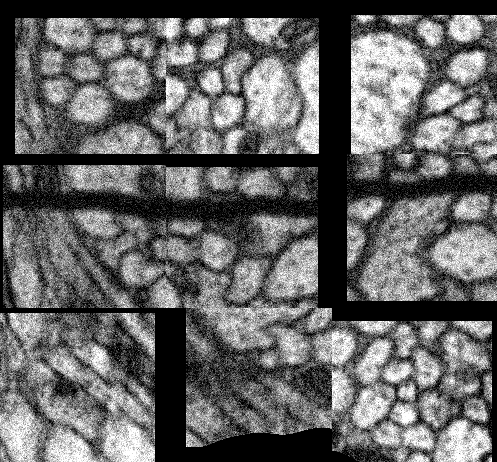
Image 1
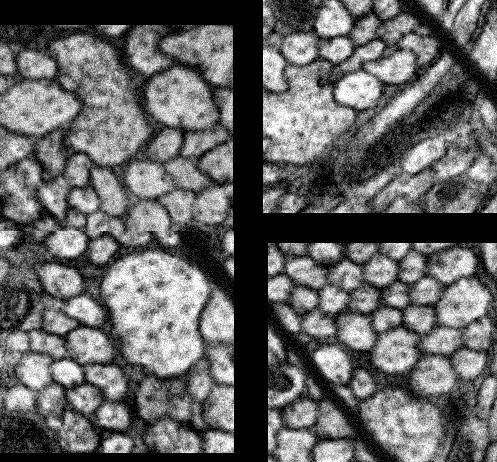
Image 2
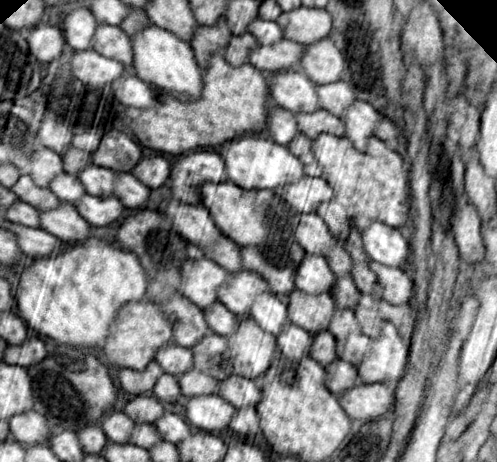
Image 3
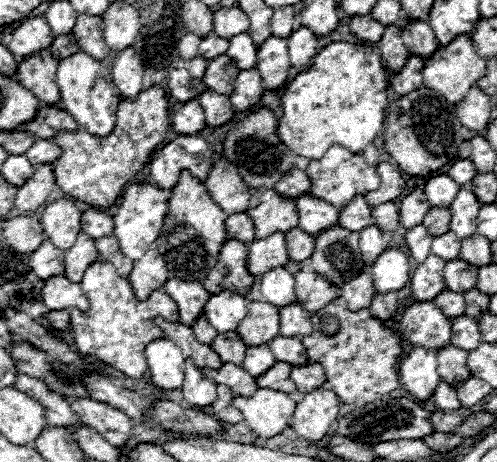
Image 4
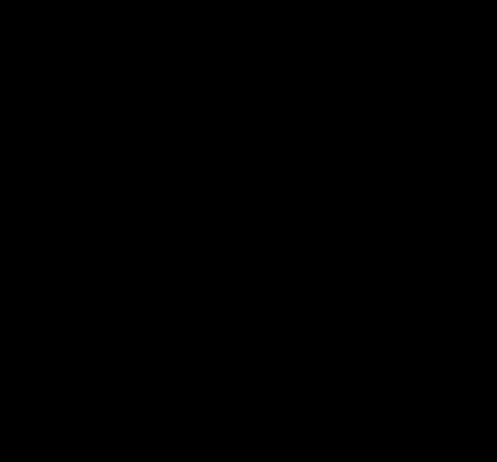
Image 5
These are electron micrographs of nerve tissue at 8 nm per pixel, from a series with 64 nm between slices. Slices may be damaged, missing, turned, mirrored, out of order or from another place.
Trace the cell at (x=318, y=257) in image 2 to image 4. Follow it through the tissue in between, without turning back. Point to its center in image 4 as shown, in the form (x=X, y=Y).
(x=490, y=224)

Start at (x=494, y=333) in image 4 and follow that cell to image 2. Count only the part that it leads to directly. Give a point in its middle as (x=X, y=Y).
(x=424, y=292)

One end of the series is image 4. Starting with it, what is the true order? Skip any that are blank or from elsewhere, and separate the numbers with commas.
4, 3, 1, 2

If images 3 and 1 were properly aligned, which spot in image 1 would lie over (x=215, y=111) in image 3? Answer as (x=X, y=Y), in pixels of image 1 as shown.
(x=396, y=254)

